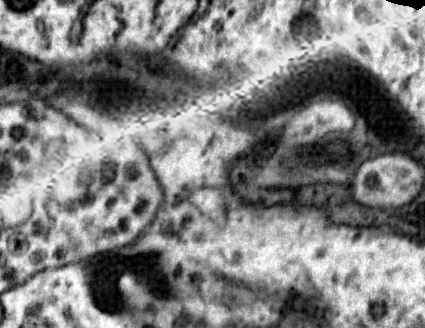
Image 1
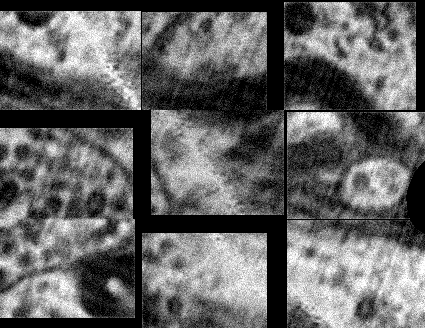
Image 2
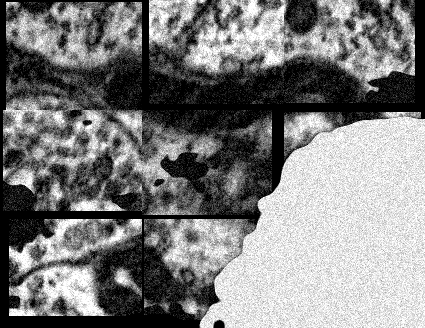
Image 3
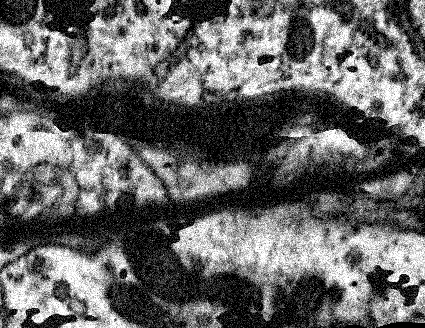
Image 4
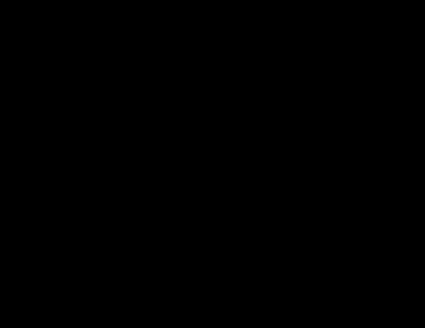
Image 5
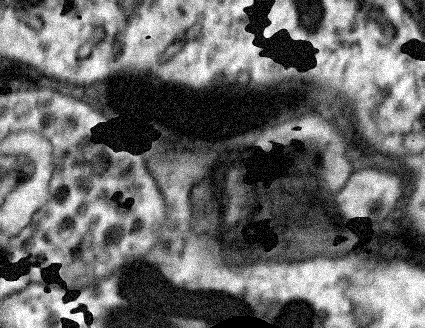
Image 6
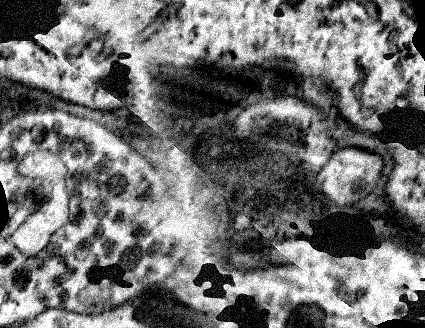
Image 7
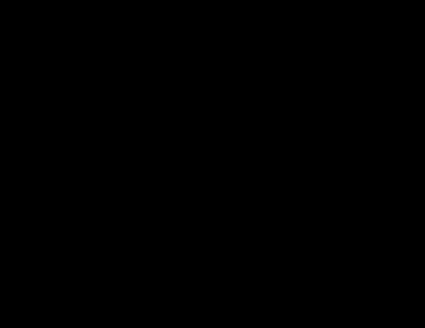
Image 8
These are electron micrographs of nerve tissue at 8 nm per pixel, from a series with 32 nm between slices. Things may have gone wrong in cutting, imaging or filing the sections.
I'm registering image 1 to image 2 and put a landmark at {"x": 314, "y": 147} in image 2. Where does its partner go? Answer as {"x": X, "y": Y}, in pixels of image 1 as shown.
{"x": 325, "y": 146}

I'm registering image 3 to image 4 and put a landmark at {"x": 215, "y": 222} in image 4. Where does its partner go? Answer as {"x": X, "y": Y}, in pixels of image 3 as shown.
{"x": 207, "y": 243}

